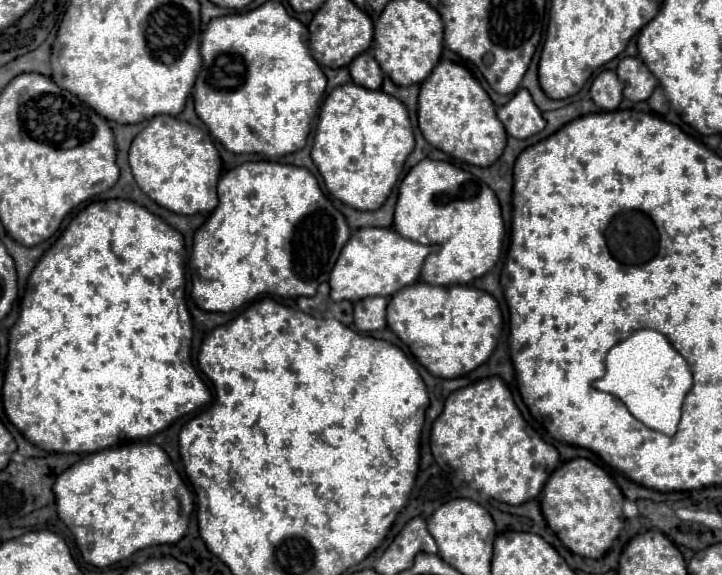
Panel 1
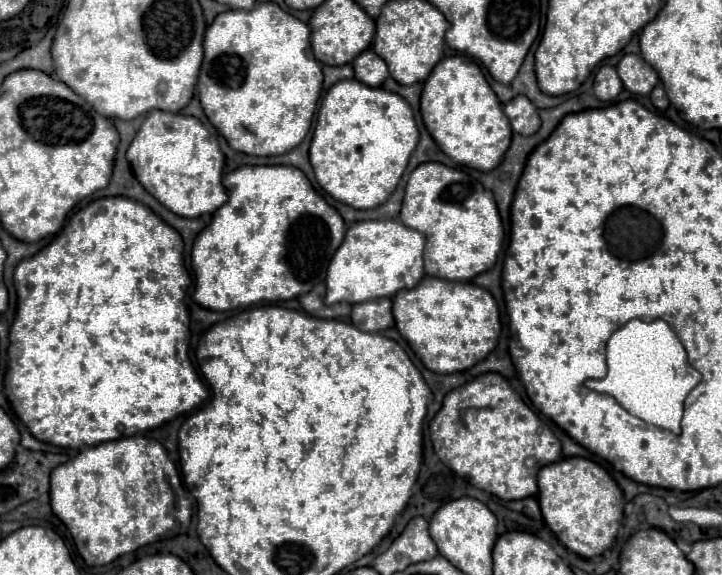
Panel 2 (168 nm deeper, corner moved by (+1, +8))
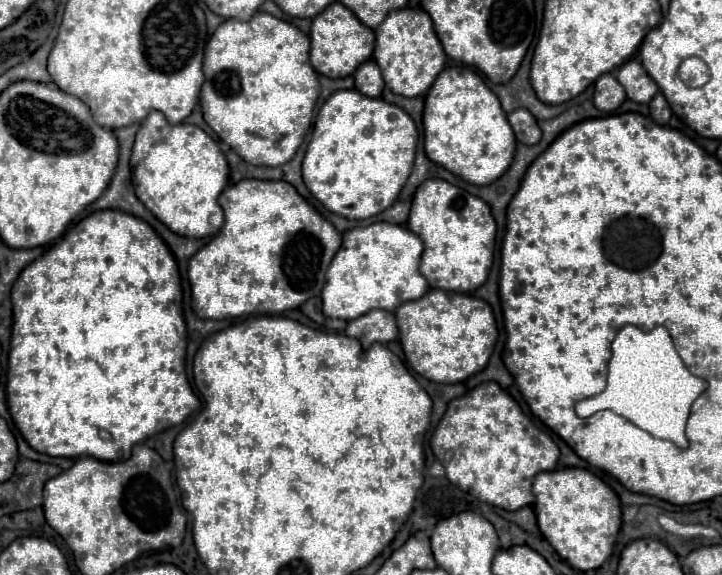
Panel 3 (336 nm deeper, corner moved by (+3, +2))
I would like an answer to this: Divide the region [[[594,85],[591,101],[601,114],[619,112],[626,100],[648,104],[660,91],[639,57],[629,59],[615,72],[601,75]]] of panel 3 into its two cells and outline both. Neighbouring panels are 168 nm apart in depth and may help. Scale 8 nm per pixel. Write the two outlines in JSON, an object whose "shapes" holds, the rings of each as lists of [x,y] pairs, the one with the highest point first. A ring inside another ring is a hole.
{"shapes":[[[[639,57],[629,59],[615,71],[626,93],[626,99],[632,102],[648,104],[660,91],[653,78],[643,69]]],[[[615,72],[601,75],[594,85],[591,100],[594,107],[598,108],[601,114],[619,112],[627,99],[622,84],[617,81]]]]}

